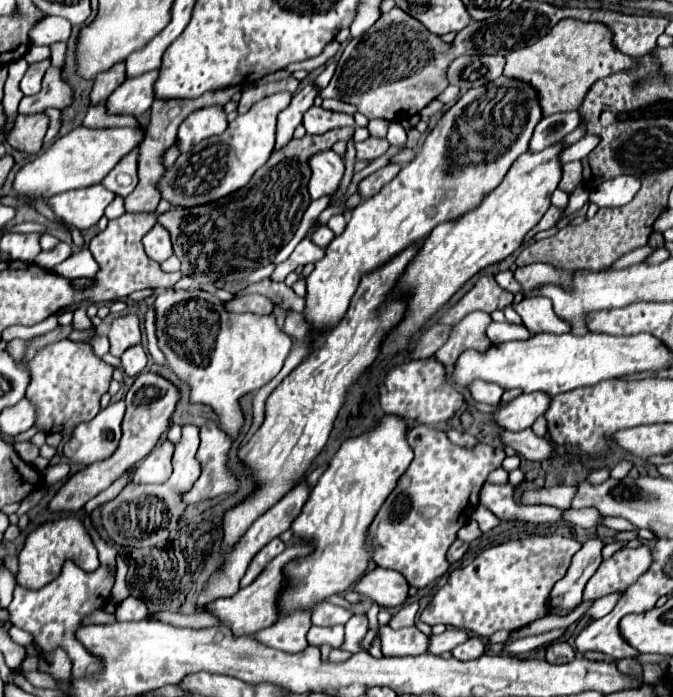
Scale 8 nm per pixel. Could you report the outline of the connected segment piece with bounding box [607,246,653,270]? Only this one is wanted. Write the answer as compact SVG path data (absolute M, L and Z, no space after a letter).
M641 246L641 248L637 248L637 250L631 250L629 254L617 258L617 262L613 262L613 266L607 268L607 270L621 270L623 266L629 266L629 264L631 264L631 266L633 266L633 264L641 264L651 252L653 252L653 248L649 248L649 246Z

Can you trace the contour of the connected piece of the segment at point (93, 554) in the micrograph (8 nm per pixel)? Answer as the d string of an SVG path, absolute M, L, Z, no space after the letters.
M65 516L65 518L45 522L45 524L37 526L27 536L25 546L19 552L17 584L23 586L23 588L29 588L29 590L43 588L45 584L49 584L53 578L59 576L65 560L73 560L73 562L77 562L79 568L89 570L89 572L99 566L99 558L97 558L97 550L93 546L93 540L85 530L83 520L77 518L77 516Z

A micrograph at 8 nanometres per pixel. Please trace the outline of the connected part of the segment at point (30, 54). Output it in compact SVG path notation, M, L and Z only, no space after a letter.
M31 46L23 56L27 62L41 62L49 56L49 46Z

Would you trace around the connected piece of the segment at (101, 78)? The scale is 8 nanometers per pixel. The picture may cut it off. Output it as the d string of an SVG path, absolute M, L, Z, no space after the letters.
M117 64L111 70L99 74L95 78L93 90L91 90L91 106L103 102L109 98L109 94L125 80L125 64Z

